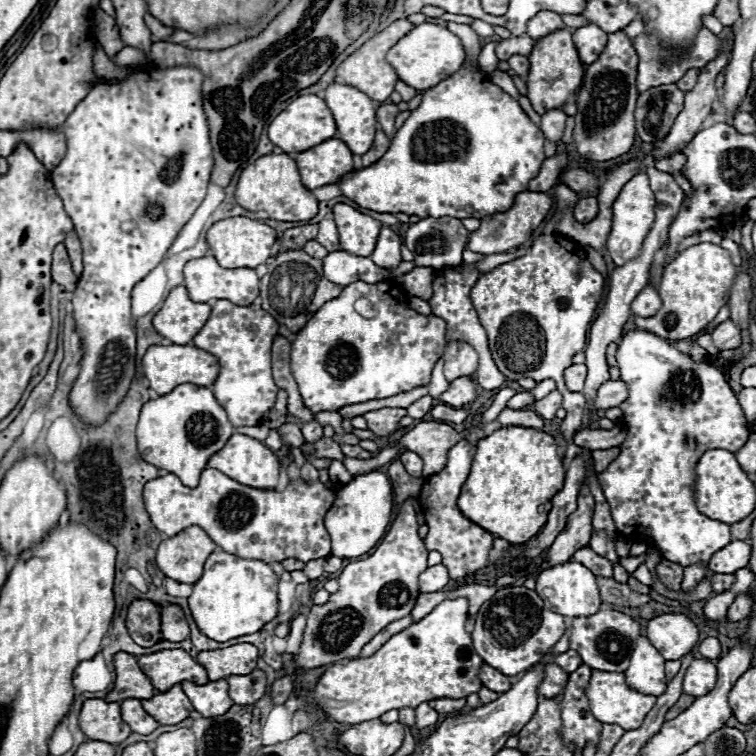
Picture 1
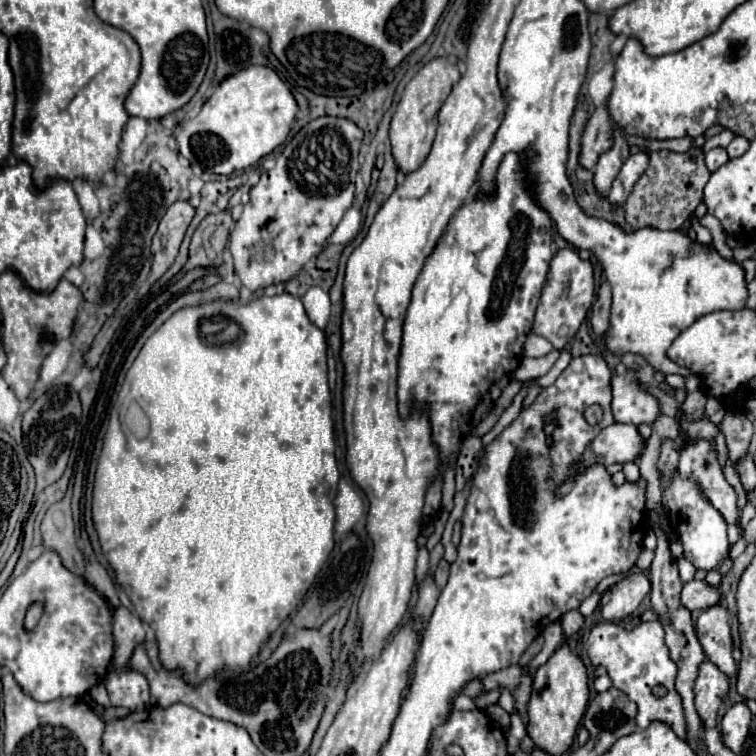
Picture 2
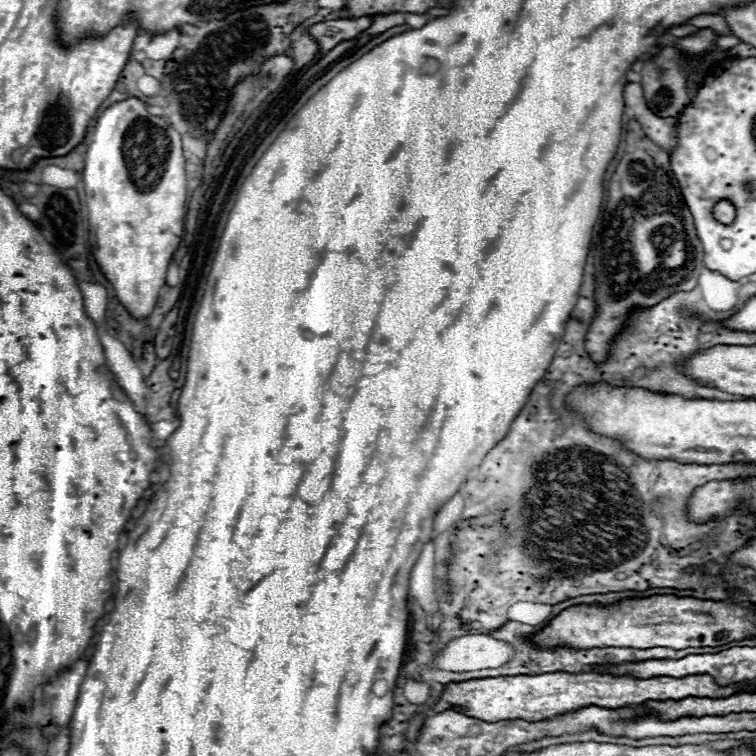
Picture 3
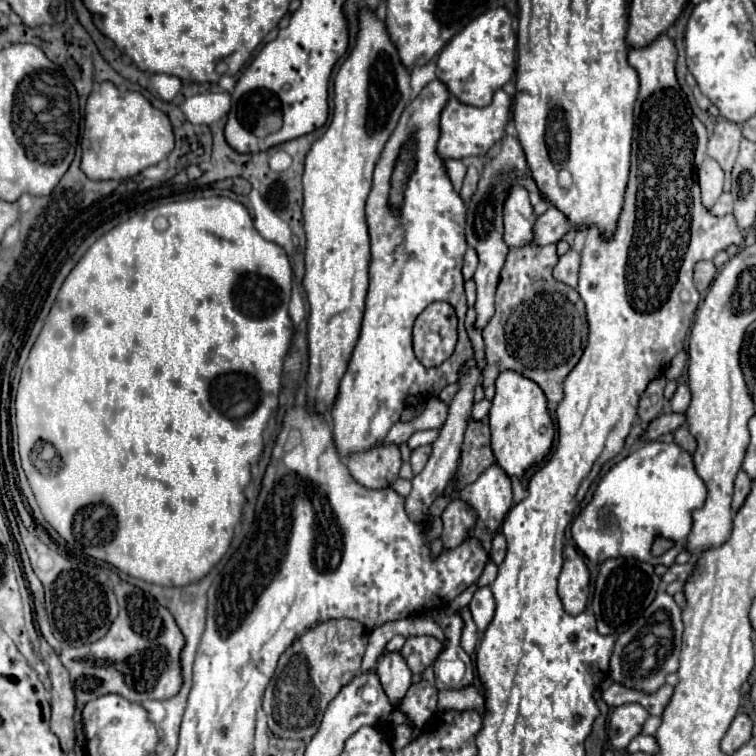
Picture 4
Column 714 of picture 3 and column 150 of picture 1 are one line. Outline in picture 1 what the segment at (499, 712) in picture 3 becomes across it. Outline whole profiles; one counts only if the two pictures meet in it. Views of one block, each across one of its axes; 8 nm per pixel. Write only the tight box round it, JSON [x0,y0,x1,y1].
[104,652,154,702]

